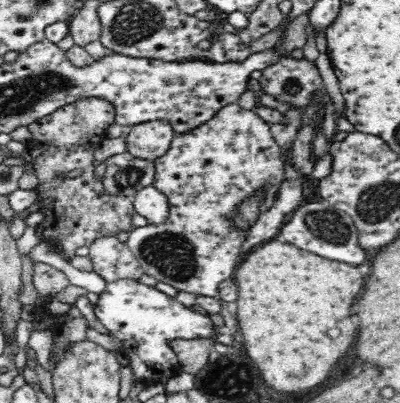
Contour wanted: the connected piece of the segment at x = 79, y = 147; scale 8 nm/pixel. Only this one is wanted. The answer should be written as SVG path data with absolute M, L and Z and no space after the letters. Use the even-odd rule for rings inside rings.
M83 97L69 105L60 107L53 113L28 125L31 139L26 142L29 150L39 151L39 155L31 163L38 178L35 188L39 209L43 215L42 222L37 226L41 233L41 241L47 243L64 261L73 261L78 247L91 245L100 237L115 237L120 231L130 232L134 227L131 219L136 213L132 197L126 195L109 195L102 182L102 177L95 175L93 153L103 139L105 129L114 122L116 111L114 105L102 97Z

